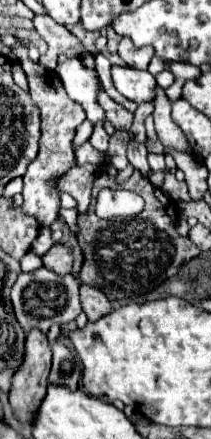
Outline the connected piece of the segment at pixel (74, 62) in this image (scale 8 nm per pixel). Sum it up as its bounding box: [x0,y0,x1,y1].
[56,57,106,125]

